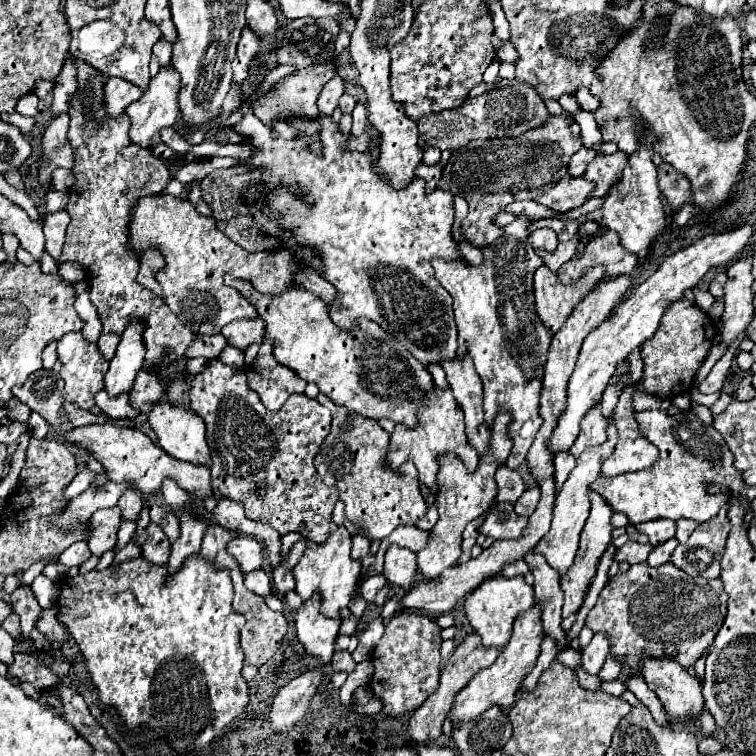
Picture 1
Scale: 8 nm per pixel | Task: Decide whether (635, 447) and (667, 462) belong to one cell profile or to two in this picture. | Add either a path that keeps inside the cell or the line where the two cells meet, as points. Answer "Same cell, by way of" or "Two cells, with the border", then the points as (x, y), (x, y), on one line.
Two cells, with the border (639, 471), (649, 469), (653, 462), (658, 461), (659, 457), (658, 448), (655, 448), (655, 445), (652, 445), (646, 438), (641, 436), (639, 428)

